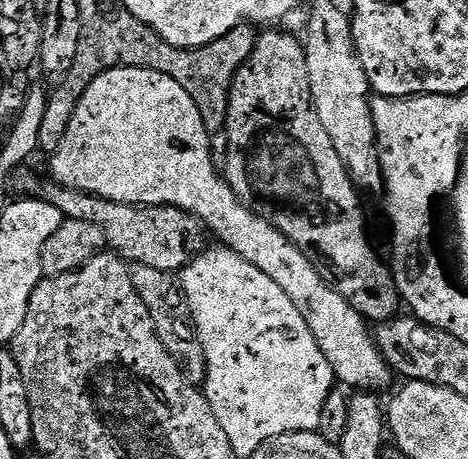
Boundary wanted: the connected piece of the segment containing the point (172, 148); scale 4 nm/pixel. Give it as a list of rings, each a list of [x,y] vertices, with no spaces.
[[[114,67],[101,73],[91,82],[89,89],[85,89],[81,101],[77,101],[77,109],[73,109],[65,141],[61,141],[50,159],[50,178],[64,187],[74,187],[76,191],[83,191],[86,195],[96,195],[119,204],[176,207],[178,211],[189,213],[210,234],[212,231],[222,246],[249,261],[249,265],[261,269],[261,273],[265,273],[269,281],[277,281],[277,285],[281,285],[285,297],[289,297],[297,313],[305,317],[306,330],[313,333],[340,384],[355,387],[351,389],[359,393],[383,393],[390,385],[391,379],[393,380],[391,366],[379,351],[368,320],[359,315],[350,301],[341,297],[341,293],[334,291],[323,280],[309,257],[305,257],[305,253],[301,253],[301,249],[297,249],[297,245],[293,245],[293,241],[289,241],[285,233],[281,233],[269,220],[262,219],[255,211],[250,211],[239,200],[237,193],[233,193],[215,162],[211,149],[211,132],[207,130],[201,117],[201,109],[197,109],[193,97],[189,97],[189,93],[185,93],[185,89],[181,89],[181,85],[173,81],[173,77],[144,67]]]

